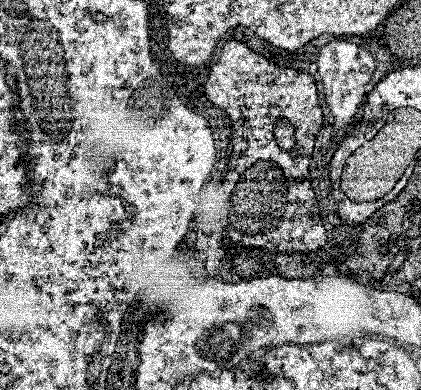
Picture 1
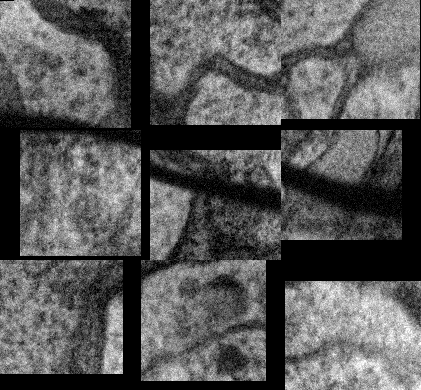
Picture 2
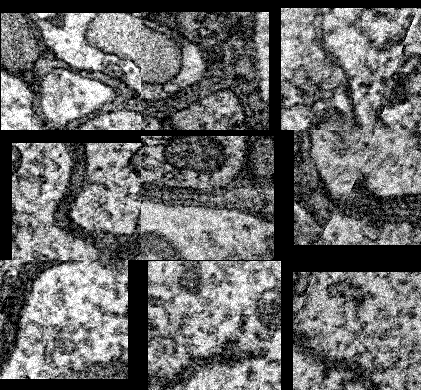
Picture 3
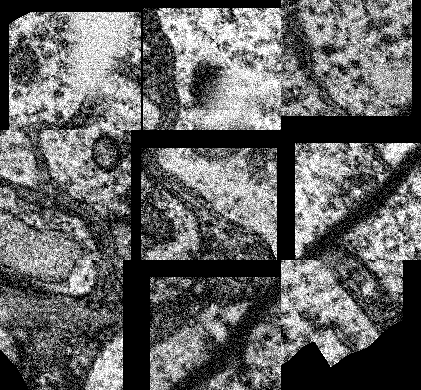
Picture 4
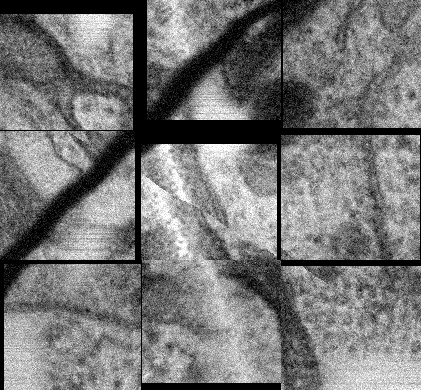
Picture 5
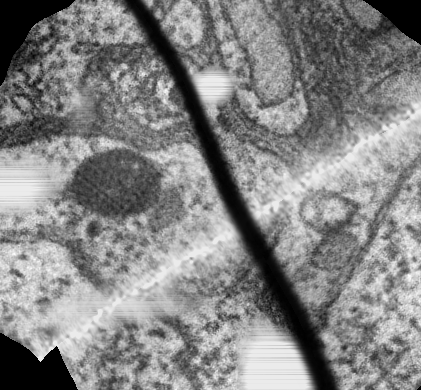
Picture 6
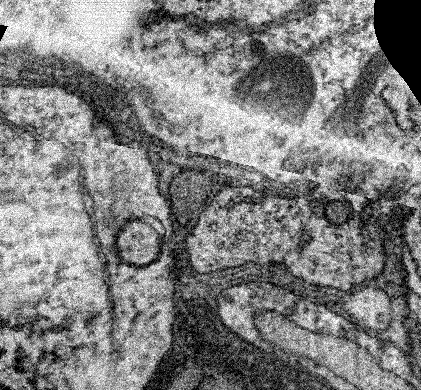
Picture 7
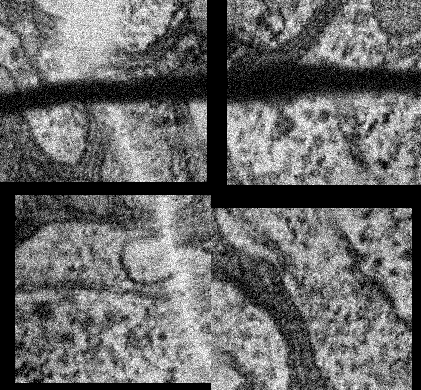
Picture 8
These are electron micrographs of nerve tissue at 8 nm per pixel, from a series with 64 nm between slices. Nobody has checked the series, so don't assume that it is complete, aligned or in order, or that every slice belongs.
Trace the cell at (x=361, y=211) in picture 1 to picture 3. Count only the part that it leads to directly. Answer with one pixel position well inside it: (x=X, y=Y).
(x=194, y=64)

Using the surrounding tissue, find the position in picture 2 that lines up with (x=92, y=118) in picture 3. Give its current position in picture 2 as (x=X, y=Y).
(x=293, y=107)

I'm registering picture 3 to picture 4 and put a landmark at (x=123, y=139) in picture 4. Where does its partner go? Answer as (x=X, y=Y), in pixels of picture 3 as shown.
(x=138, y=188)

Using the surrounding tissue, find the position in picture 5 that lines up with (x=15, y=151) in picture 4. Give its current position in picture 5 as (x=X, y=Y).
(x=108, y=117)

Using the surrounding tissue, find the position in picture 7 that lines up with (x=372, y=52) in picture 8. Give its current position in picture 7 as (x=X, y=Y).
(x=348, y=4)

